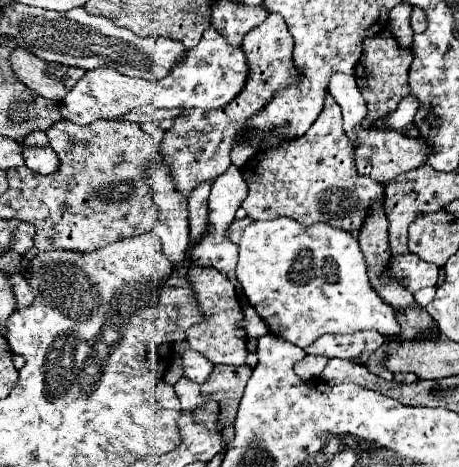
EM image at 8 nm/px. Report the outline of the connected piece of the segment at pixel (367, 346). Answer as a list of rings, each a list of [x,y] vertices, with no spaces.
[[[361,331],[353,335],[323,335],[313,343],[313,347],[309,347],[309,353],[339,359],[357,359],[363,353],[373,353],[383,343],[385,337],[377,331]]]

